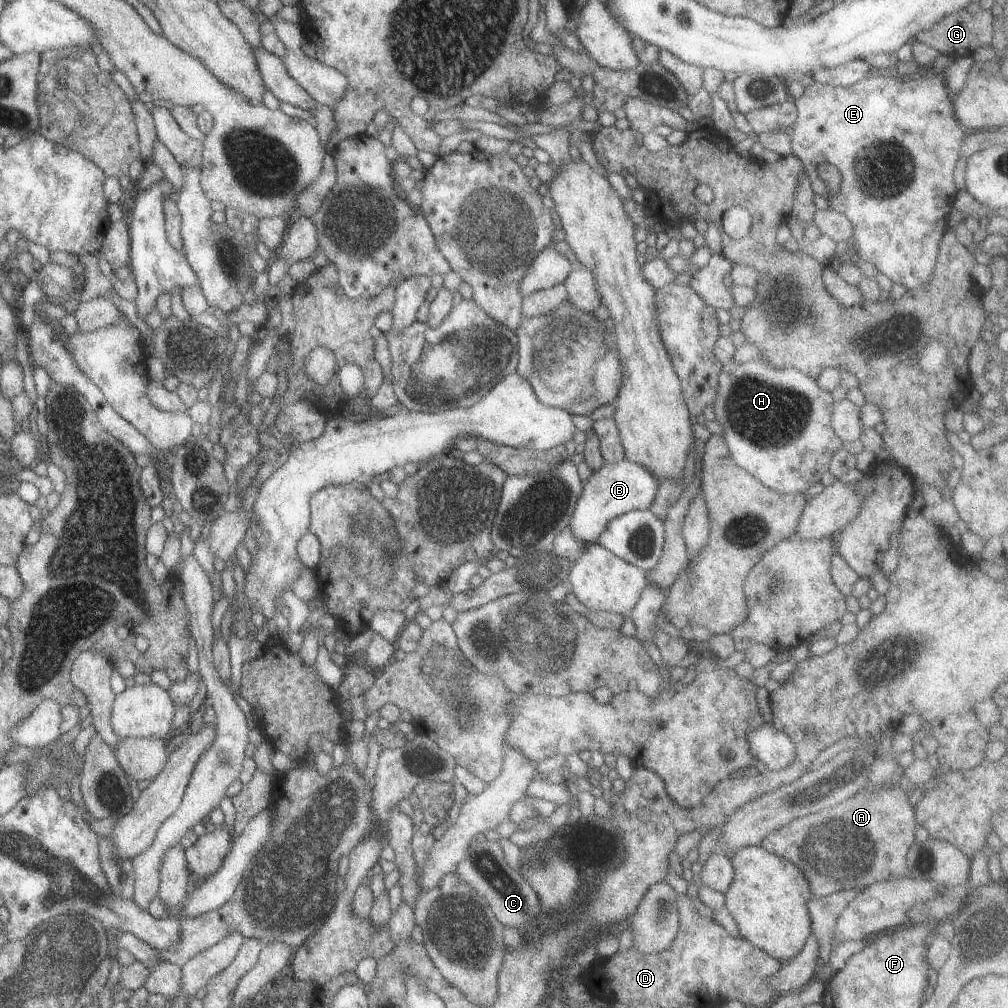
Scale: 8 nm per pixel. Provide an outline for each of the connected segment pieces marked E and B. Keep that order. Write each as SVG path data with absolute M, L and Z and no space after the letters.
M938 54L934 58L932 71L926 76L907 76L907 77L891 77L885 73L877 76L867 75L860 81L854 82L852 85L846 87L834 87L831 85L824 85L813 81L813 84L804 88L800 97L793 100L796 108L796 119L791 124L791 134L789 138L791 141L791 152L795 155L802 164L802 172L809 174L811 178L811 170L815 170L817 166L827 163L835 166L840 172L840 183L837 194L829 195L827 199L828 208L842 214L851 223L852 236L850 238L850 245L853 247L856 255L863 261L872 264L878 272L883 276L887 276L892 284L903 285L906 289L917 290L920 284L928 280L934 264L936 263L936 256L938 254L938 242L943 236L943 233L948 228L946 226L947 214L952 208L952 200L958 191L955 189L953 183L953 168L955 162L960 157L958 150L966 130L957 122L952 109L951 96L948 93L944 78L939 72L943 66L947 66L953 62L953 58L948 55Z
M625 458L616 463L604 462L582 485L582 492L577 497L568 522L571 534L584 542L585 546L595 543L612 518L633 509L647 509L655 496L657 485L648 470Z

